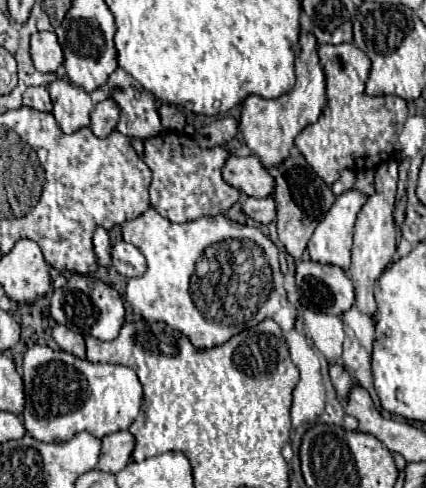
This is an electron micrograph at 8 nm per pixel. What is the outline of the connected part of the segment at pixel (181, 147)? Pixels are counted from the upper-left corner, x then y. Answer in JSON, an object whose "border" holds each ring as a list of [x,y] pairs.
{"border":[[[161,132],[153,138],[145,140],[145,150],[143,150],[143,160],[153,172],[153,182],[149,188],[151,194],[151,206],[167,220],[171,222],[191,222],[197,220],[199,216],[215,216],[215,214],[225,214],[241,196],[239,190],[229,186],[223,176],[221,176],[221,166],[225,164],[229,152],[221,146],[215,148],[199,148],[193,138],[177,132]]]}

